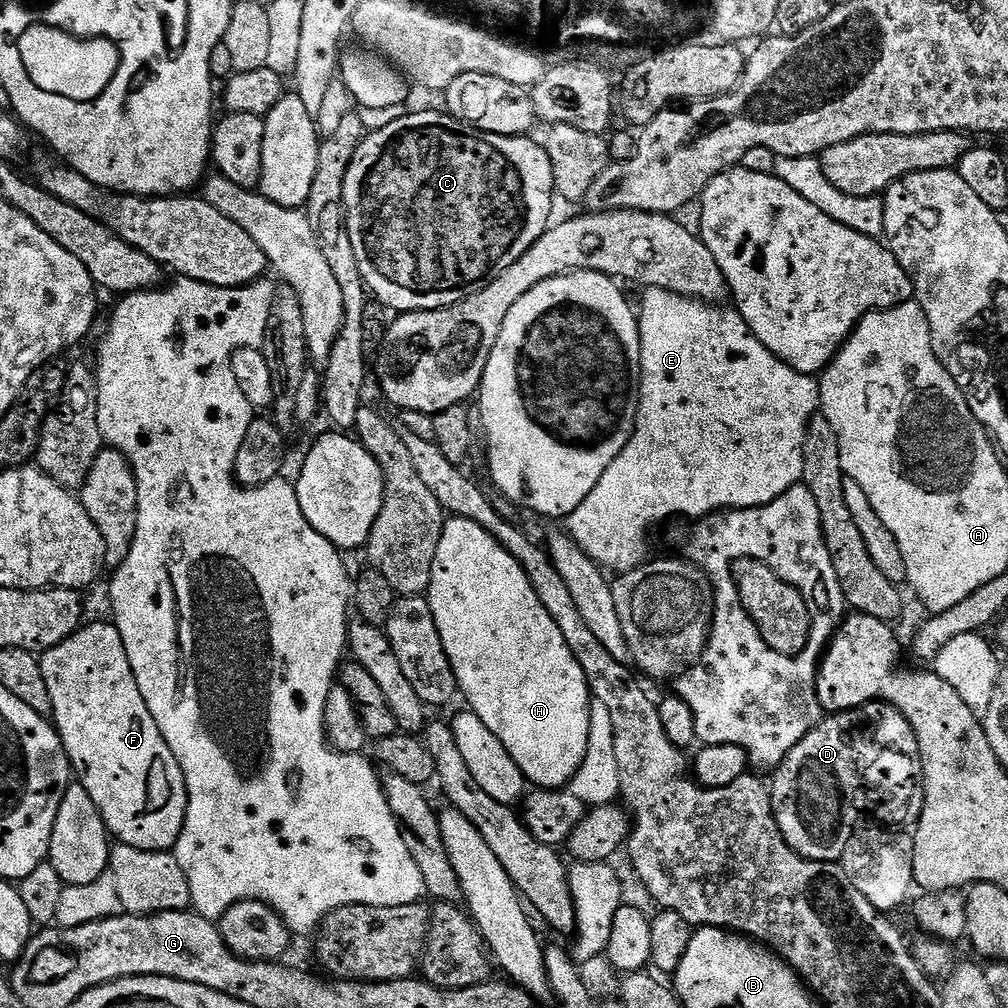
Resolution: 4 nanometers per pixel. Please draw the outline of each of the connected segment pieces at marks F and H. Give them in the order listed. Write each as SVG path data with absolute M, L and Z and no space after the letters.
M85 623L75 634L39 657L53 703L50 720L72 763L75 779L90 794L94 806L98 806L109 833L119 843L143 852L167 852L175 849L182 834L188 805L186 782L178 760L170 746L166 746L158 722L154 722L146 706L146 698L142 698L142 690L138 690L138 682L134 682L130 658L126 658L126 646L122 646L122 634L118 634L115 623L107 623Z
M452 518L442 530L426 595L446 658L450 658L456 675L459 695L468 699L470 711L478 714L486 722L486 730L506 746L529 785L557 790L571 785L582 758L586 758L594 697L578 658L566 646L566 638L554 626L554 618L546 614L546 606L538 602L538 594L534 594L534 586L530 586L522 566L482 526Z

